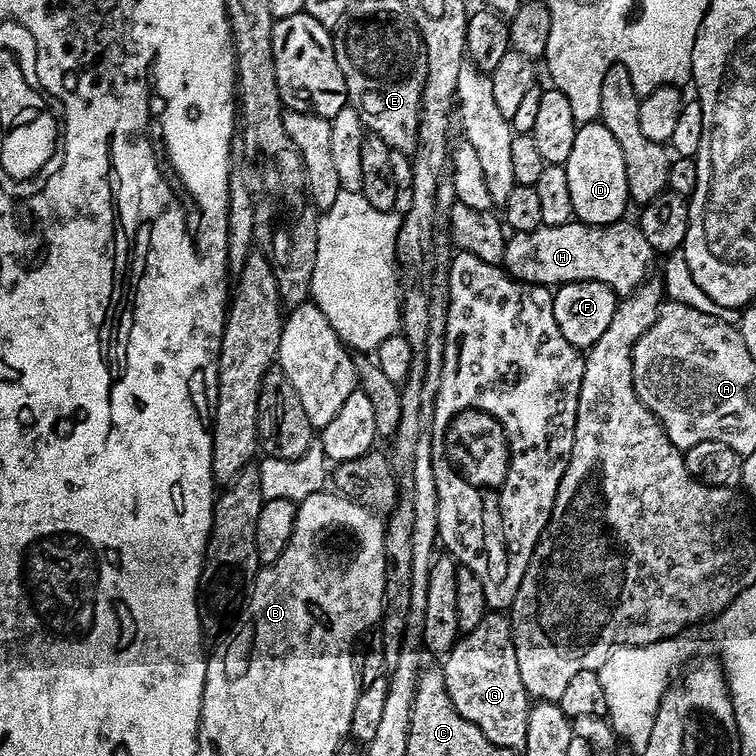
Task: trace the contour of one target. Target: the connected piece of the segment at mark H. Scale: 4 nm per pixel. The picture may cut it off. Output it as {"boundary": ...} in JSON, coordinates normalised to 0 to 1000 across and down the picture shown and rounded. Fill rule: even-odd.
{"boundary":[[[753,294],[743,299],[717,299],[705,307],[677,307],[667,320],[664,353],[681,370],[696,376],[739,378],[784,370],[807,378],[816,393],[832,392],[858,369],[865,335],[860,320],[849,315],[840,296],[770,296]]]}

